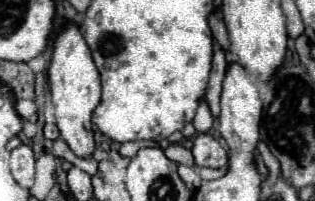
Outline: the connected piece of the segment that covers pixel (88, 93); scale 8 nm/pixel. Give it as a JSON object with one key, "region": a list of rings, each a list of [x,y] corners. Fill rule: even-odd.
{"region":[[[67,23],[63,31],[55,37],[47,75],[49,75],[49,89],[61,137],[67,141],[67,145],[73,149],[75,155],[91,157],[95,149],[93,131],[91,131],[91,113],[101,101],[101,79],[93,63],[91,51],[81,35],[81,29],[75,23]]]}

